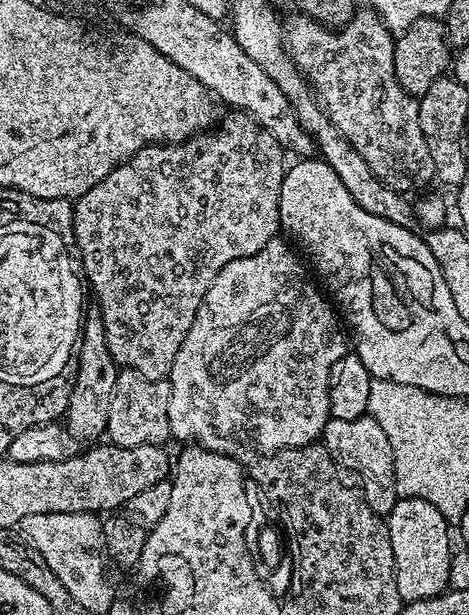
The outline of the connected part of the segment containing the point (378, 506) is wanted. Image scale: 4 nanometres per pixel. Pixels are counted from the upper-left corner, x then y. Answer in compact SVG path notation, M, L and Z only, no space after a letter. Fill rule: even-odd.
M365 414L353 421L328 419L321 436L321 442L344 468L356 471L369 482L361 487L361 494L373 513L387 517L393 509L397 492L395 490L395 466L393 465L393 449L389 445L389 437L385 437L385 429L377 425L372 415Z

